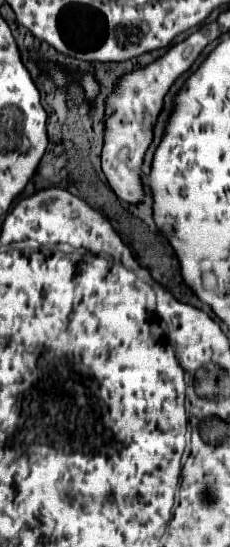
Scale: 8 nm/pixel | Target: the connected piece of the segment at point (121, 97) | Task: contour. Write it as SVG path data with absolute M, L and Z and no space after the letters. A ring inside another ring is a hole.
M197 30L187 40L175 44L163 58L143 70L135 70L119 78L115 90L107 98L105 108L105 146L101 168L111 190L129 204L143 202L143 158L153 142L153 128L163 110L163 100L173 82L187 72L203 48L209 44L209 30Z

